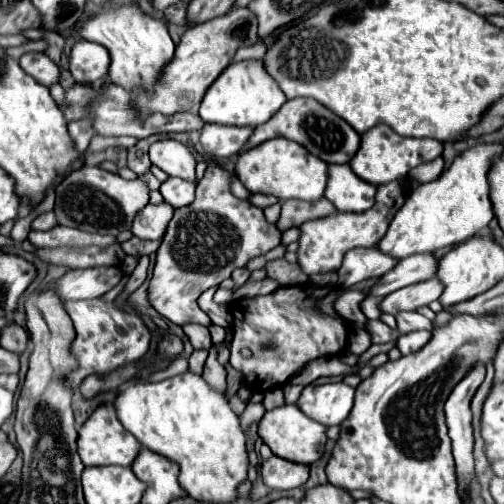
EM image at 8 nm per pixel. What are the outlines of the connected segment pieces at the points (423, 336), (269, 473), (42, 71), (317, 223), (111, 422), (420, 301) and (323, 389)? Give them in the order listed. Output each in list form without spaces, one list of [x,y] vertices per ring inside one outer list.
[[[417,330],[417,332],[409,332],[409,334],[399,336],[397,348],[401,350],[403,356],[407,356],[407,354],[413,354],[413,352],[421,350],[429,340],[431,340],[431,332],[429,330]]]
[[[271,456],[269,460],[261,462],[259,474],[261,474],[265,486],[269,486],[273,490],[291,490],[291,488],[299,488],[307,482],[309,468],[303,464],[283,460],[279,456]]]
[[[29,52],[29,54],[23,54],[19,58],[19,64],[21,68],[33,76],[37,82],[45,84],[45,86],[51,86],[53,82],[59,80],[59,68],[51,62],[51,58],[43,52]]]
[[[401,180],[391,182],[387,186],[377,186],[375,206],[367,212],[361,212],[361,214],[337,212],[327,218],[311,220],[311,222],[305,222],[303,226],[299,226],[301,236],[299,236],[297,262],[299,262],[299,268],[303,270],[303,274],[313,276],[313,274],[323,274],[323,272],[333,272],[341,266],[341,260],[347,250],[359,248],[359,246],[363,246],[363,248],[375,246],[387,232],[387,214],[389,214],[389,222],[391,222],[393,214],[397,212],[399,202],[405,202],[405,190],[401,188]]]
[[[103,404],[89,416],[89,420],[79,430],[77,452],[85,466],[109,466],[109,464],[131,466],[133,460],[137,458],[137,454],[141,452],[141,444],[137,442],[137,438],[131,432],[127,432],[119,424],[113,404]]]
[[[429,278],[405,288],[399,288],[395,292],[391,292],[391,296],[385,296],[379,302],[379,310],[383,314],[393,314],[397,316],[399,312],[407,312],[407,310],[417,310],[421,306],[427,306],[429,302],[437,300],[443,292],[443,284],[437,278]]]
[[[327,382],[319,386],[305,386],[297,406],[317,422],[335,426],[349,416],[353,400],[355,388],[345,382]]]

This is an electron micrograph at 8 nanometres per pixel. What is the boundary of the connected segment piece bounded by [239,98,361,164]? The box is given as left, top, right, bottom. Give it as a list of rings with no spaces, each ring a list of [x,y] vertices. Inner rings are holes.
[[[295,98],[295,100],[287,100],[285,106],[279,110],[279,114],[275,114],[275,118],[271,118],[271,122],[257,126],[257,130],[253,130],[251,138],[239,150],[239,154],[259,146],[265,140],[277,138],[277,136],[295,140],[297,144],[305,146],[313,156],[321,158],[327,164],[347,164],[357,154],[359,142],[361,142],[361,136],[343,118],[339,118],[337,114],[327,110],[323,104],[319,104],[311,98]]]

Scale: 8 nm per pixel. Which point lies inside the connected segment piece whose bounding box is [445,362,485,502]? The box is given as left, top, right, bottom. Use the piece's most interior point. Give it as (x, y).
(457, 411)

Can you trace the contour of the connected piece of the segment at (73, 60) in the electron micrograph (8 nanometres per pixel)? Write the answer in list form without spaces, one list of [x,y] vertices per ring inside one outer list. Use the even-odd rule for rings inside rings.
[[[79,40],[71,48],[69,70],[75,82],[93,84],[99,78],[105,78],[109,72],[109,52],[101,44],[93,44],[89,40]]]

